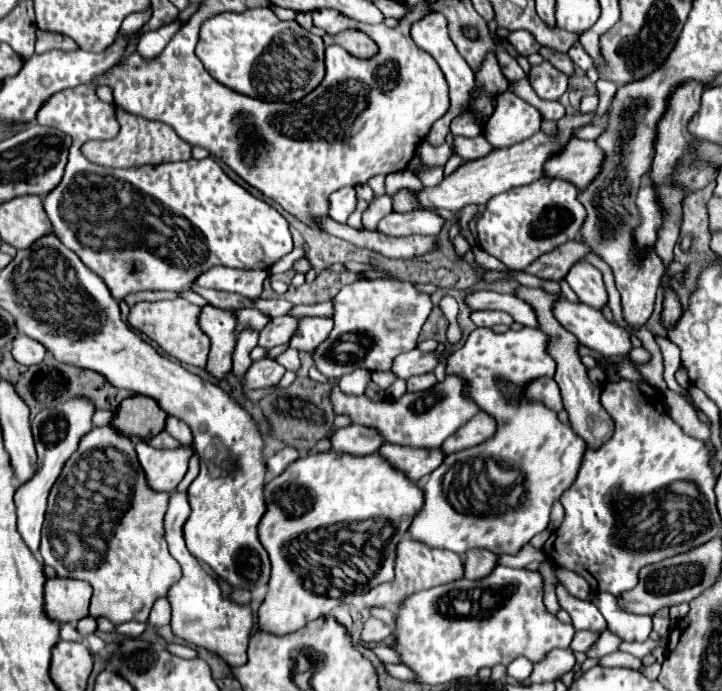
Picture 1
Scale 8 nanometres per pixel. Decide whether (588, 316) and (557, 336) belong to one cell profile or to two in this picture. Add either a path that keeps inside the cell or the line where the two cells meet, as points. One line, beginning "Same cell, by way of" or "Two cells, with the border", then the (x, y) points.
Two cells, with the border (562, 298), (554, 305), (554, 317), (558, 319), (561, 326), (564, 326), (570, 333), (573, 333), (581, 344)

